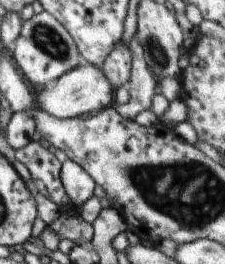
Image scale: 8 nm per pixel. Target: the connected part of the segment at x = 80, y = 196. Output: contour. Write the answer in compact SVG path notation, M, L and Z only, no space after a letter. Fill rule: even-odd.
M69 160L61 164L61 177L65 194L75 209L79 209L85 200L93 196L95 183L91 178L84 177L82 170Z

